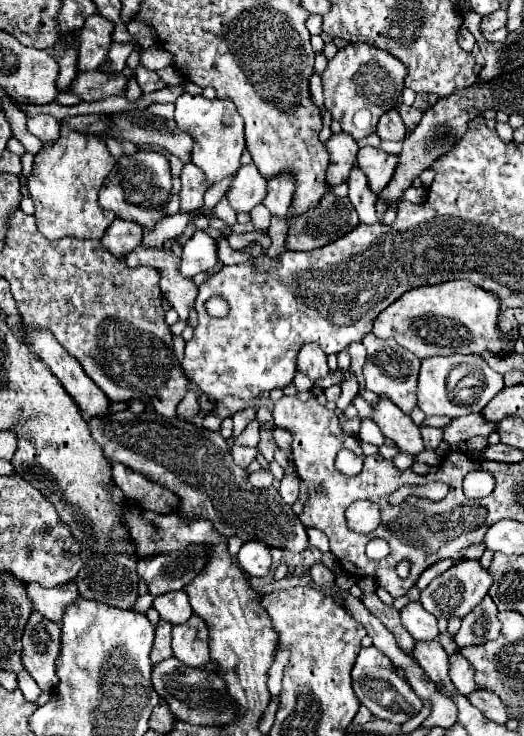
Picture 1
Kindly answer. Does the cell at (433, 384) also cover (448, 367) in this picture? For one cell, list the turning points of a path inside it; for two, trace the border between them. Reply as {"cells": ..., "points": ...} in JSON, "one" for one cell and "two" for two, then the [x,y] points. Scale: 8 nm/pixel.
{"cells":"one","points":[[439,381]]}

